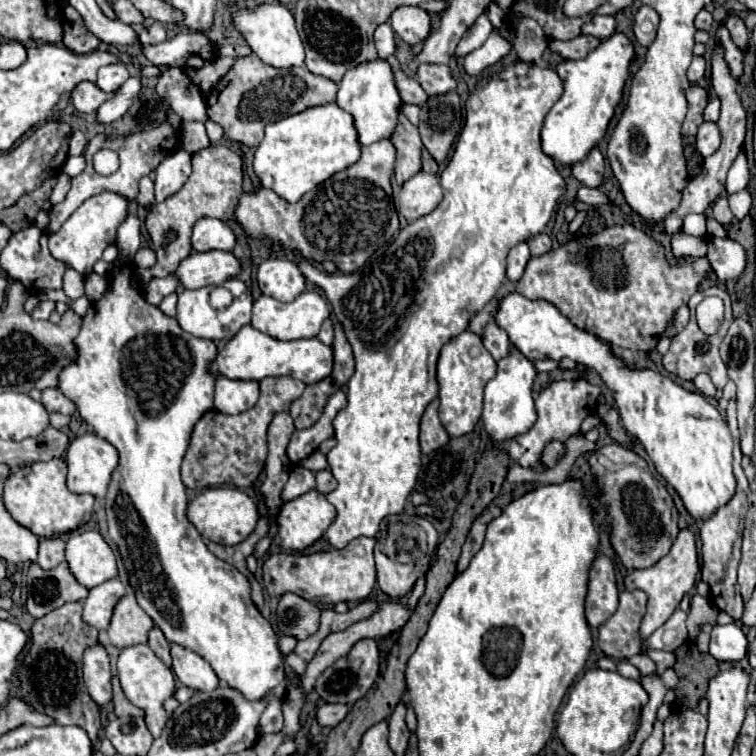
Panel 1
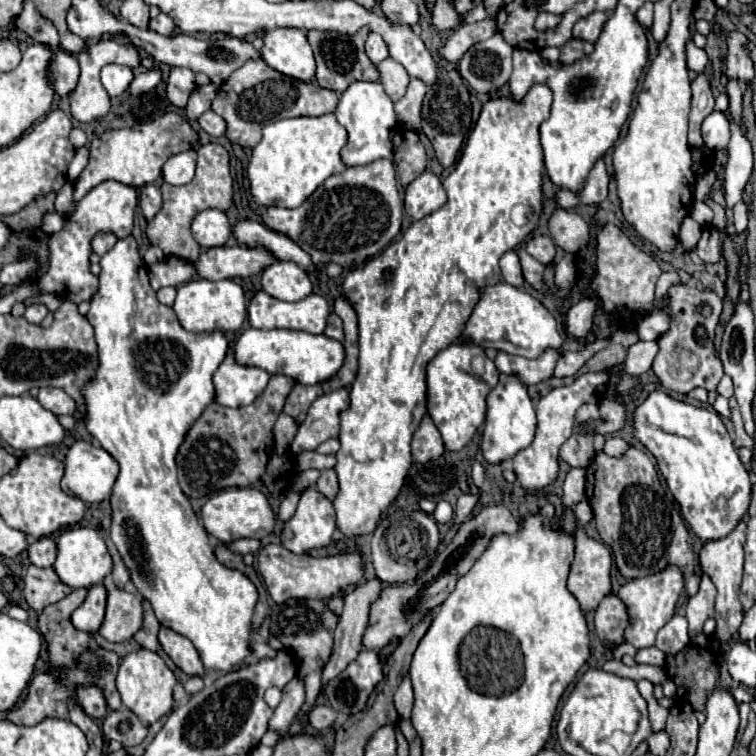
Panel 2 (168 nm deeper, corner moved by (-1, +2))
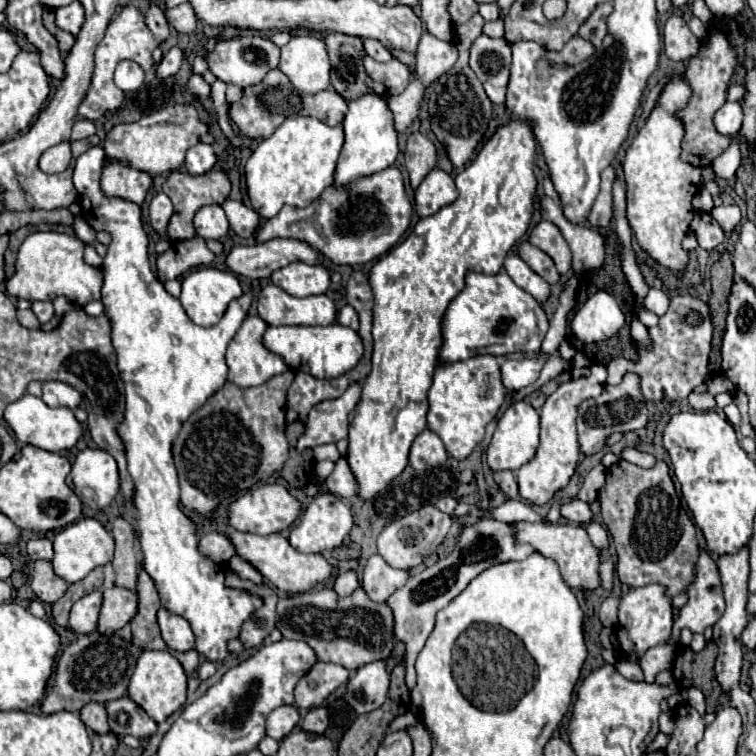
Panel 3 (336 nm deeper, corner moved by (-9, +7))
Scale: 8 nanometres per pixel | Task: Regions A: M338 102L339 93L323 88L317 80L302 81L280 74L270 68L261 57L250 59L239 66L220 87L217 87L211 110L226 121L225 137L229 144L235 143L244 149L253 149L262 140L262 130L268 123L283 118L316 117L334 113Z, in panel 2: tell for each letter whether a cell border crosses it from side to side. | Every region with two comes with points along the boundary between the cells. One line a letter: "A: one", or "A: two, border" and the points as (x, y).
A: one

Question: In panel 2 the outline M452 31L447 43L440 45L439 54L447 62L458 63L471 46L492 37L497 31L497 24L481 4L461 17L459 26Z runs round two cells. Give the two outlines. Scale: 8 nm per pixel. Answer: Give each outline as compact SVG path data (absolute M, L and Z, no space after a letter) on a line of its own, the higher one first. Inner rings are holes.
M481 4L473 7L470 12L467 12L460 18L460 23L473 23L489 18L489 11L486 10L485 5Z
M491 17L473 23L460 23L447 43L440 45L439 54L447 62L458 63L471 46L484 42L497 31L495 19Z

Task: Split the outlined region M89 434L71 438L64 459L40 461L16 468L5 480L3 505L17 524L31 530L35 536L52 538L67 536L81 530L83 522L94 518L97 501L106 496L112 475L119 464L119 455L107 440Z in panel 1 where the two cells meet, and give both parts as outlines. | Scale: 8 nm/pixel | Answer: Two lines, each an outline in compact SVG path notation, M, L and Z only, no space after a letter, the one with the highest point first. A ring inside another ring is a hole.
M91 431L87 432L89 434L83 434L77 438L73 436L67 447L66 455L64 455L68 467L66 485L73 494L90 494L97 501L102 501L106 496L112 475L118 467L119 455L117 449L107 440L99 438Z
M55 458L40 461L31 466L16 468L5 480L3 488L3 505L17 524L31 530L35 536L52 538L67 536L81 530L83 522L94 518L97 499L90 494L73 494L66 485L68 473L65 459Z

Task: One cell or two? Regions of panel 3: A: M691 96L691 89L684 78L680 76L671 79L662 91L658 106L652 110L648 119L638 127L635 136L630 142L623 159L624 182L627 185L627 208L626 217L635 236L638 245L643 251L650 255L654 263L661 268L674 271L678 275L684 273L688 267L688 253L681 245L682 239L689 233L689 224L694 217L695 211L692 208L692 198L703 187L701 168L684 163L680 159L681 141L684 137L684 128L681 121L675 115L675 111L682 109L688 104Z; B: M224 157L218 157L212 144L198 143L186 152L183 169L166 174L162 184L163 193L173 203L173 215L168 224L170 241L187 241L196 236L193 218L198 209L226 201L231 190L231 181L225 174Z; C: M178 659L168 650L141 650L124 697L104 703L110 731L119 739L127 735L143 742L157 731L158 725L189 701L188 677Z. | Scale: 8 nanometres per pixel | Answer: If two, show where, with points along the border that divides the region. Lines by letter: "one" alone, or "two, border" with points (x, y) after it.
A: one
B: two, border (219, 158), (211, 169), (201, 174), (192, 174), (183, 169)
C: two, border (127, 693), (142, 709), (158, 724)

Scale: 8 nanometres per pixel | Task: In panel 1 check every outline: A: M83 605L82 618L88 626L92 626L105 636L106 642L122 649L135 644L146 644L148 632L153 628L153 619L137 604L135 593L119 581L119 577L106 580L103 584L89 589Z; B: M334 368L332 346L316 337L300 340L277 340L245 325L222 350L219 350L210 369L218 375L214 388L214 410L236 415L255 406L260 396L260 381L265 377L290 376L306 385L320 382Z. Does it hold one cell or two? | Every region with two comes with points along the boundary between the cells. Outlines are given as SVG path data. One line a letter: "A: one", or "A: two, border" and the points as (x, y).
A: two, border (127, 589), (114, 604), (110, 621), (104, 632)
B: two, border (218, 375), (225, 375), (234, 379), (256, 379), (259, 381)

